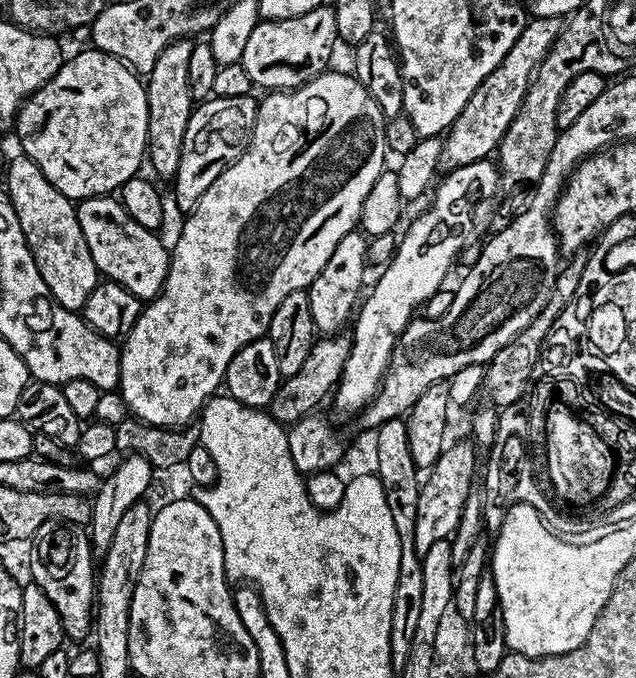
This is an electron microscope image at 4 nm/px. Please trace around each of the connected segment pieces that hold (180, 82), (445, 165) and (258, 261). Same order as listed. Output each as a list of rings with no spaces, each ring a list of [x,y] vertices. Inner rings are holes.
[[[188,38],[173,40],[166,50],[154,62],[154,70],[146,73],[146,87],[148,89],[148,151],[147,163],[162,179],[171,181],[176,175],[182,146],[186,138],[186,128],[192,117],[194,97],[192,81],[194,73],[190,70],[190,54],[193,41]]]
[[[535,16],[525,23],[522,34],[507,52],[506,58],[483,79],[452,127],[447,129],[443,139],[444,149],[440,155],[441,169],[453,170],[470,166],[479,160],[489,159],[499,149],[510,122],[521,108],[537,65],[545,60],[546,54],[560,36],[563,25],[561,17]]]
[[[325,70],[320,76],[315,76],[310,82],[303,84],[301,88],[289,88],[287,90],[272,90],[267,93],[265,100],[259,101],[256,110],[256,125],[254,134],[246,149],[198,198],[198,206],[187,213],[184,229],[176,240],[176,249],[173,247],[168,262],[168,278],[164,288],[155,300],[143,305],[138,322],[123,337],[120,348],[120,382],[118,391],[126,402],[129,413],[133,417],[144,421],[145,424],[154,427],[179,429],[184,425],[191,425],[204,410],[204,405],[221,391],[224,375],[230,366],[230,358],[242,346],[246,346],[252,340],[261,339],[267,333],[274,310],[278,310],[278,302],[286,298],[286,294],[303,292],[318,278],[322,266],[334,254],[334,246],[346,238],[346,234],[353,231],[360,223],[360,211],[366,202],[366,194],[370,194],[370,186],[374,186],[381,172],[385,171],[384,156],[389,155],[386,142],[386,117],[384,111],[378,106],[378,102],[362,86],[362,82],[355,75],[344,72],[332,72]]]

